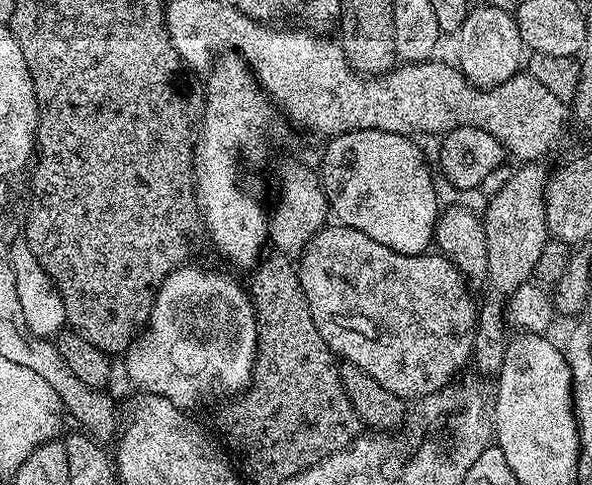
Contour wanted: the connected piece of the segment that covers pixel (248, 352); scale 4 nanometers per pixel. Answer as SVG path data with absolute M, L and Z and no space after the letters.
M193 262L182 263L181 267L174 268L168 272L165 280L157 287L157 296L153 300L153 308L149 312L149 322L145 325L143 331L129 345L127 351L123 354L125 360L125 372L138 384L138 389L150 392L156 396L167 398L177 408L193 410L200 400L217 400L222 398L232 398L248 388L249 383L253 381L253 363L257 357L257 315L253 309L253 299L249 297L246 285L241 284L233 276L228 276L225 272L216 272L213 268L196 268Z

